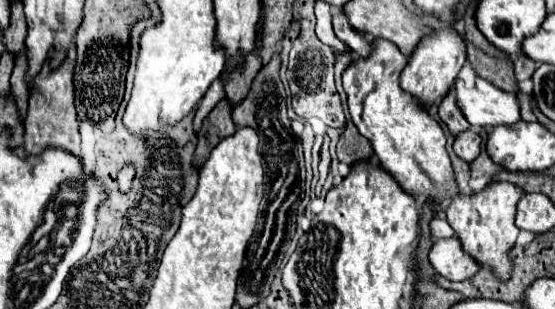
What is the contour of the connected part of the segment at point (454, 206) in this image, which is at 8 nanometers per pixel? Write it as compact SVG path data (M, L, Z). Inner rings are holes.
M493 181L471 195L453 195L445 211L447 223L455 229L457 237L463 243L463 249L481 265L489 265L501 279L509 279L511 273L509 249L515 245L515 239L519 235L519 229L515 225L515 207L523 193L525 191L519 185L513 185L509 181Z

